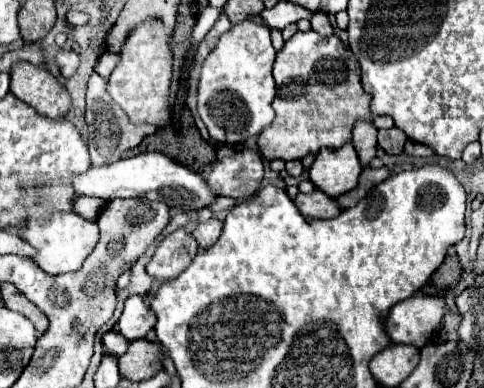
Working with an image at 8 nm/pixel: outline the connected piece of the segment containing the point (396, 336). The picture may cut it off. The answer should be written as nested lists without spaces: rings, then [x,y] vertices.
[[[418,292],[390,308],[384,328],[394,344],[412,344],[422,348],[444,318],[444,297]]]

